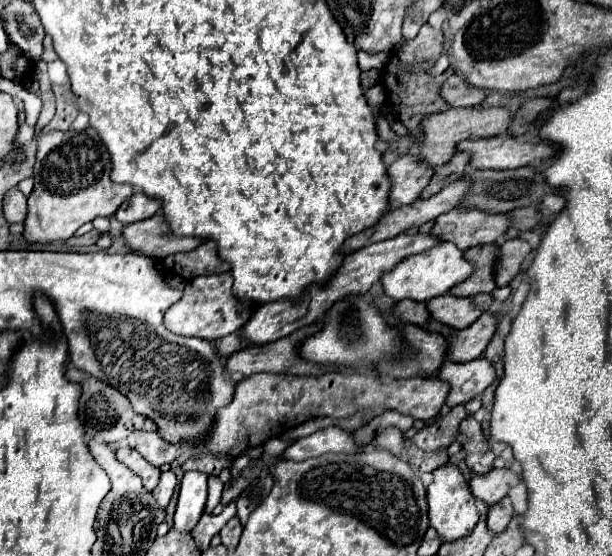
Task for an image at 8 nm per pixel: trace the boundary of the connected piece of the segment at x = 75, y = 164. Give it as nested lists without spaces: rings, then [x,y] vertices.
[[[95,129],[87,131],[51,131],[37,133],[37,161],[35,161],[35,189],[29,195],[29,213],[25,221],[25,239],[33,243],[69,239],[83,223],[93,221],[95,217],[111,217],[123,201],[133,195],[131,185],[117,185],[109,179],[111,159],[109,151],[103,145]]]

